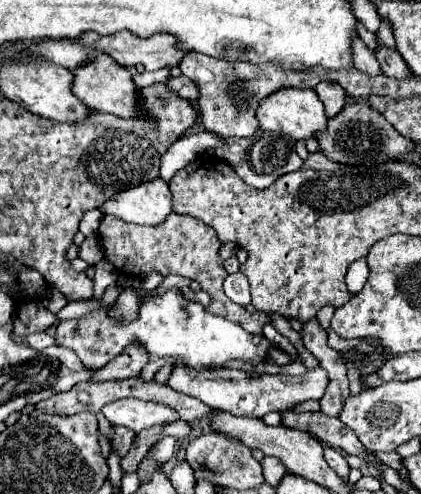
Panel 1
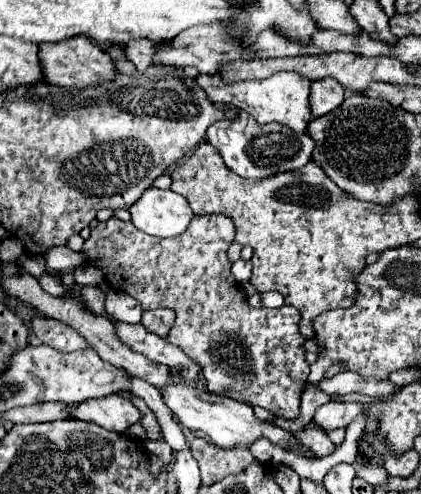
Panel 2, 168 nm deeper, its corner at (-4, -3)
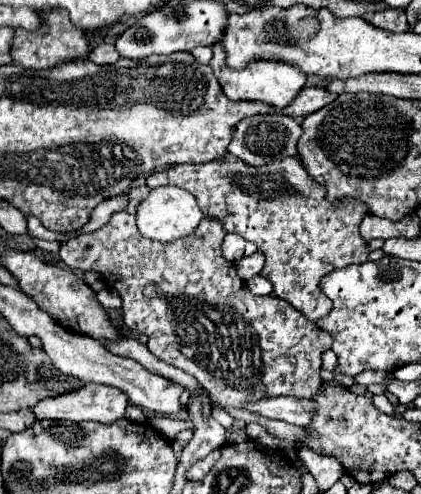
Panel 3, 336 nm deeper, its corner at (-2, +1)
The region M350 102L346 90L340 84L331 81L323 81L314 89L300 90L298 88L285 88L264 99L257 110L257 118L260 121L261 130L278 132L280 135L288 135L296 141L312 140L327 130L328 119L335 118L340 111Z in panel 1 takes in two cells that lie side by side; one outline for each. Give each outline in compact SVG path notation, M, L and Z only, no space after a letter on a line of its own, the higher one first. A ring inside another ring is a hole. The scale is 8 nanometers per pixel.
M320 82L313 90L325 107L327 119L335 118L336 115L339 115L340 111L343 111L347 103L350 102L346 90L336 82Z
M285 88L264 99L257 110L261 130L288 135L296 141L312 140L327 130L325 107L313 89Z

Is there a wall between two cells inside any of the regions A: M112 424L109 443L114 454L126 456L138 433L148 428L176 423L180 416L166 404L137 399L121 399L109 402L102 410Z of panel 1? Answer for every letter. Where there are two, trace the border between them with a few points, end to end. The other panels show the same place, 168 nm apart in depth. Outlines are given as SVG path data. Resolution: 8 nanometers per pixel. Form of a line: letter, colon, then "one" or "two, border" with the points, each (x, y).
A: two, border (112, 425), (123, 425), (137, 434)

